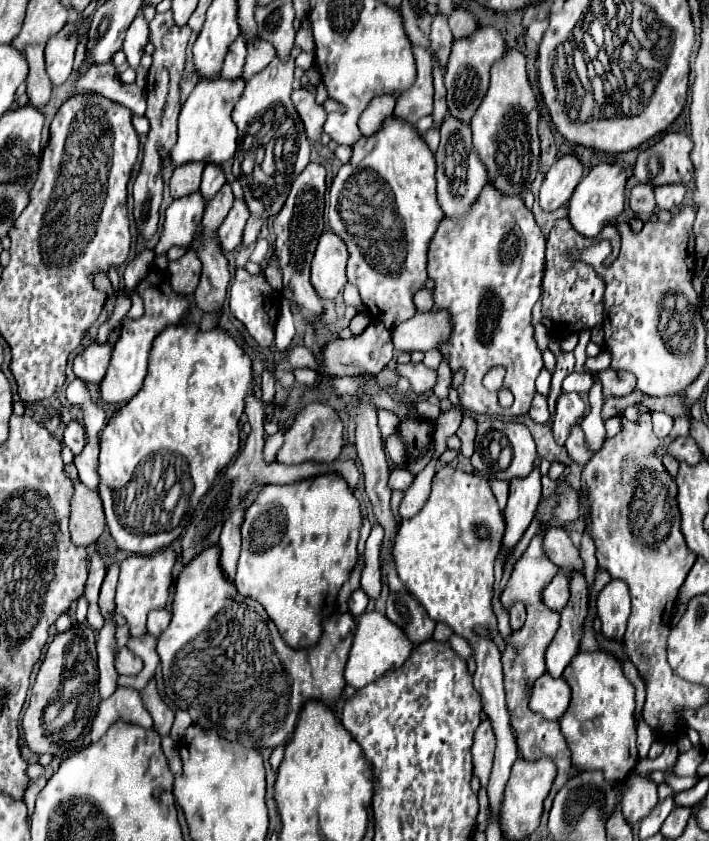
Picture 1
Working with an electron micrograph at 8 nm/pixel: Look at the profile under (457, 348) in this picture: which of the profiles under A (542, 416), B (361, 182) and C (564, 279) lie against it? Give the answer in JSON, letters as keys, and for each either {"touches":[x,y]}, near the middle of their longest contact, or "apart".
{"A":{"touches":[531,402]},"B":{"touches":[429,246]},"C":{"touches":[543,264]}}

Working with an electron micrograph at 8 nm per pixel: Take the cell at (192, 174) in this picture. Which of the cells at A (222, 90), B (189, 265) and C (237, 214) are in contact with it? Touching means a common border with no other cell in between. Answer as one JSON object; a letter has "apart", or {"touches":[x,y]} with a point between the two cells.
{"A":{"touches":[190,162]},"B":"apart","C":"apart"}

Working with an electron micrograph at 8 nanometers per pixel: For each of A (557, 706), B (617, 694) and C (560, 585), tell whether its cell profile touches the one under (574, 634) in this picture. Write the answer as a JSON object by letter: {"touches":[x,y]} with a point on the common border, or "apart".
{"A":{"touches":[552,675]},"B":{"touches":[569,662]},"C":{"touches":[569,593]}}

